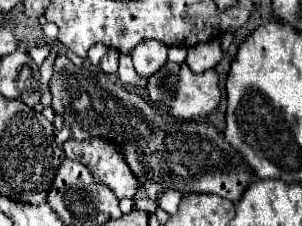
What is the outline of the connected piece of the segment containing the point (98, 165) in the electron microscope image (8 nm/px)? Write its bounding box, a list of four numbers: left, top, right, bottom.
[63,138,139,198]

